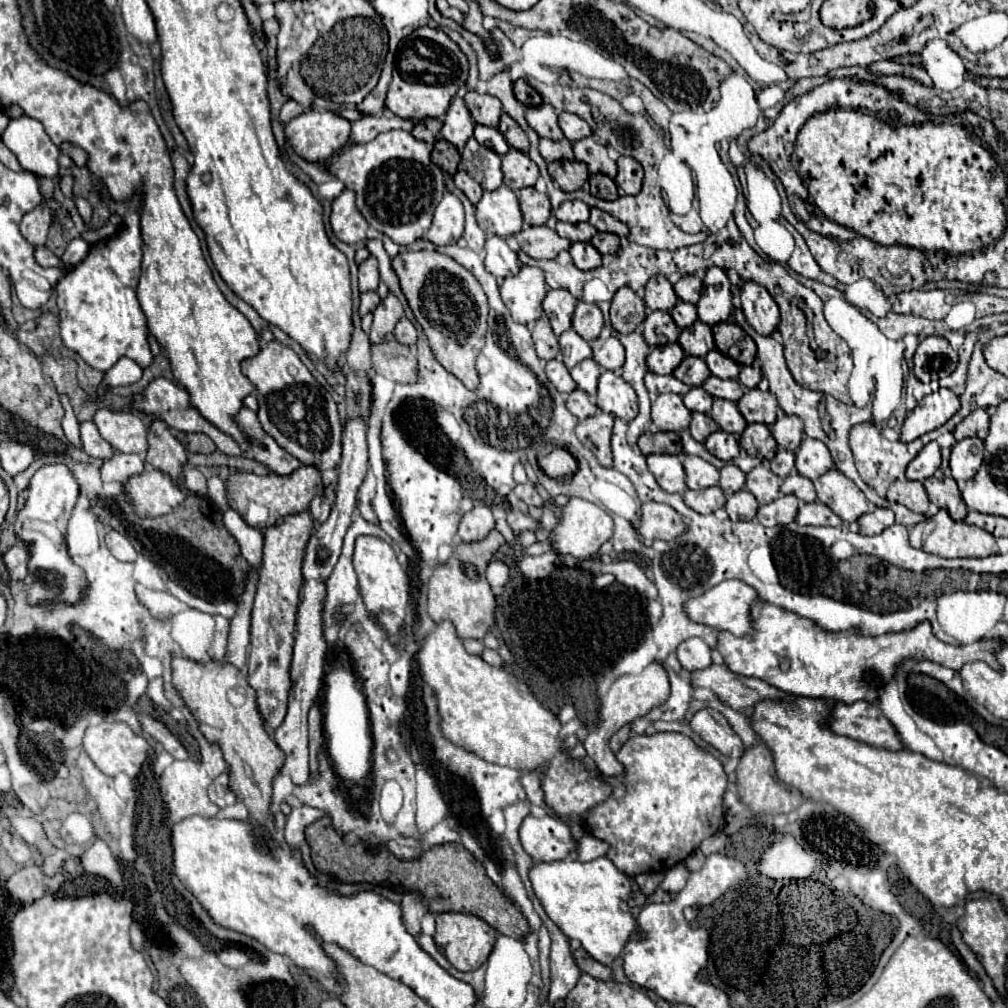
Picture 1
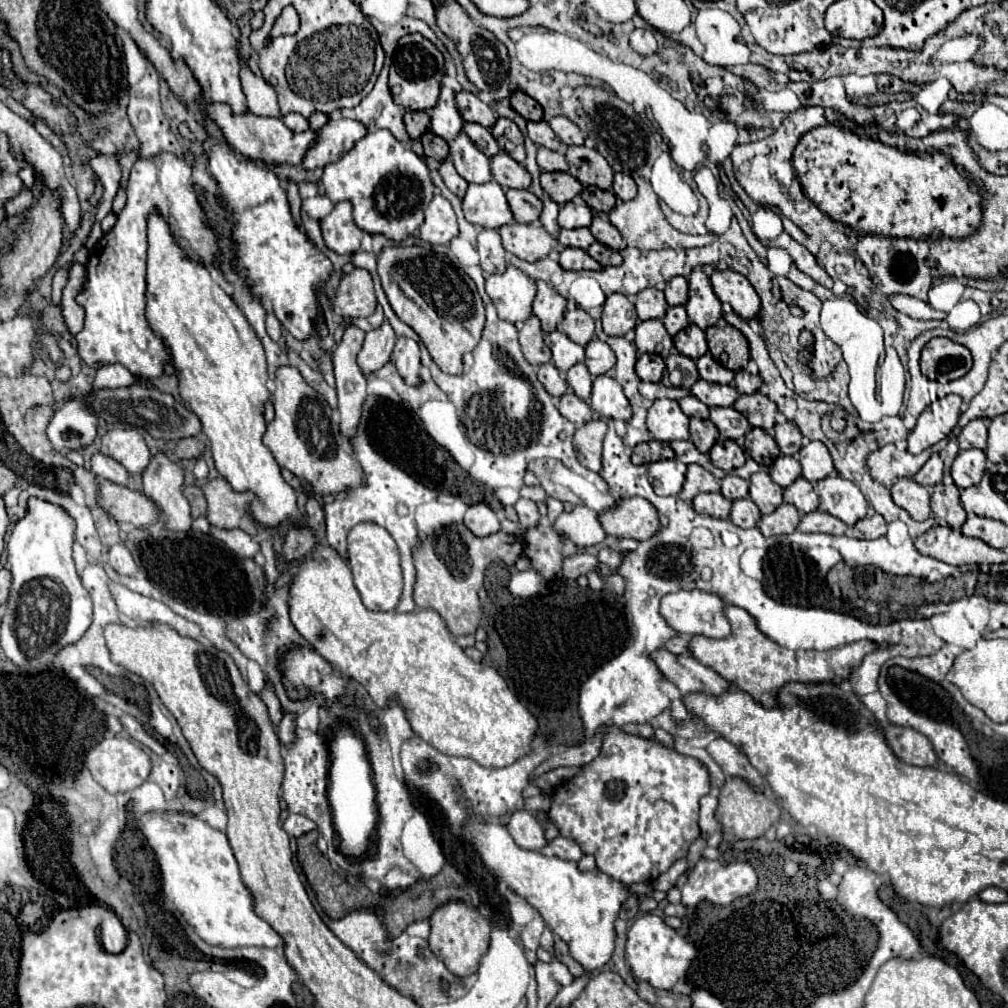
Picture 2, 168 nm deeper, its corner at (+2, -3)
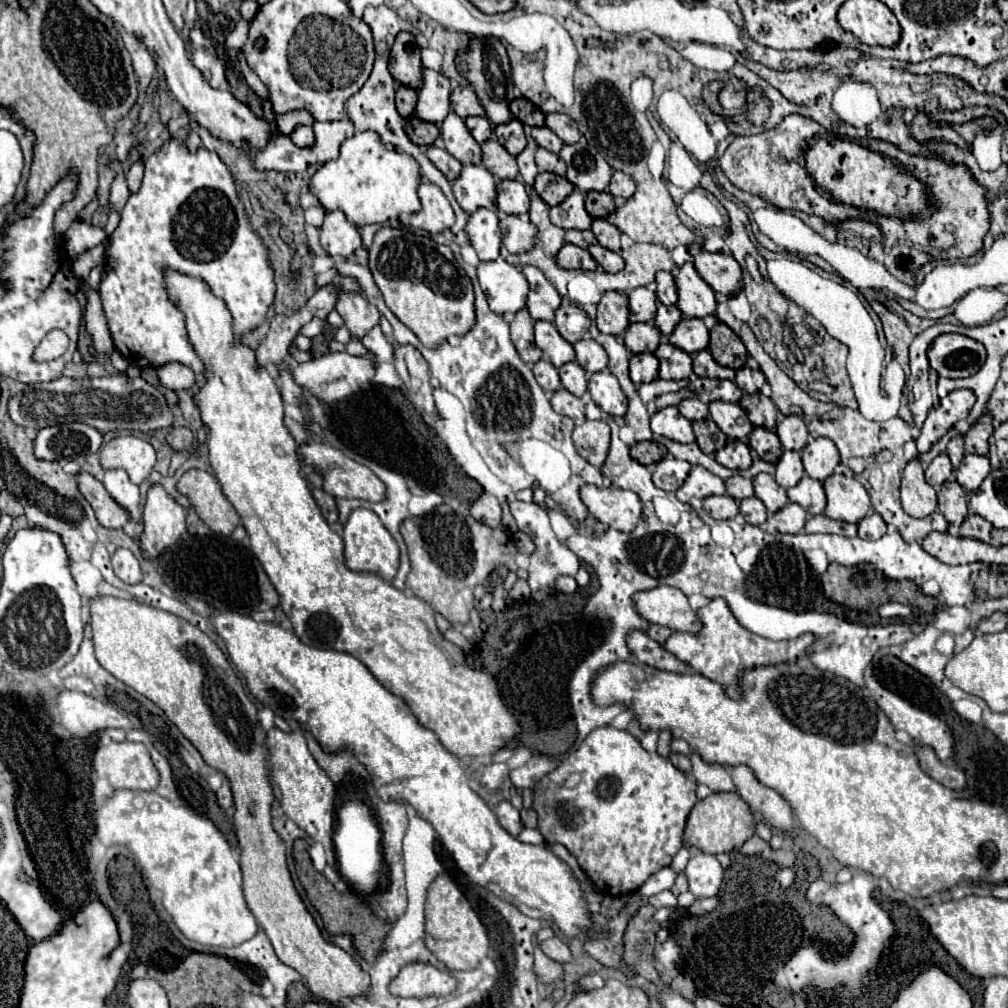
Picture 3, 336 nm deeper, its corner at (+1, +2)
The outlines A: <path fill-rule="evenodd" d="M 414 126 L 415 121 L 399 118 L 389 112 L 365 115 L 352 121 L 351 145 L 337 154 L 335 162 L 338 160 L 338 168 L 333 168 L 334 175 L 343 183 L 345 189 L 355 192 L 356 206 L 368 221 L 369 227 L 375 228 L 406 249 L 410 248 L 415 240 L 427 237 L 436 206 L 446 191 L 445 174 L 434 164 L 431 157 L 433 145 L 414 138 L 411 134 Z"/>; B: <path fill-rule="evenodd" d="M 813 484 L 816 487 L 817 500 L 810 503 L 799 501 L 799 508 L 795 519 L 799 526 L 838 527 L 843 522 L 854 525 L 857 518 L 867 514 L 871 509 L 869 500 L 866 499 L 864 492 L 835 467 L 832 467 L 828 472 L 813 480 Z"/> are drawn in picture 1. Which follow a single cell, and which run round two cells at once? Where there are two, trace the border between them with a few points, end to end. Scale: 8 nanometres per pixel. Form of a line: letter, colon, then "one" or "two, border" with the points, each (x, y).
A: two, border (410, 133), (404, 129), (391, 129), (378, 133), (370, 141), (353, 143), (351, 145)
B: two, border (817, 500), (825, 503), (843, 521)

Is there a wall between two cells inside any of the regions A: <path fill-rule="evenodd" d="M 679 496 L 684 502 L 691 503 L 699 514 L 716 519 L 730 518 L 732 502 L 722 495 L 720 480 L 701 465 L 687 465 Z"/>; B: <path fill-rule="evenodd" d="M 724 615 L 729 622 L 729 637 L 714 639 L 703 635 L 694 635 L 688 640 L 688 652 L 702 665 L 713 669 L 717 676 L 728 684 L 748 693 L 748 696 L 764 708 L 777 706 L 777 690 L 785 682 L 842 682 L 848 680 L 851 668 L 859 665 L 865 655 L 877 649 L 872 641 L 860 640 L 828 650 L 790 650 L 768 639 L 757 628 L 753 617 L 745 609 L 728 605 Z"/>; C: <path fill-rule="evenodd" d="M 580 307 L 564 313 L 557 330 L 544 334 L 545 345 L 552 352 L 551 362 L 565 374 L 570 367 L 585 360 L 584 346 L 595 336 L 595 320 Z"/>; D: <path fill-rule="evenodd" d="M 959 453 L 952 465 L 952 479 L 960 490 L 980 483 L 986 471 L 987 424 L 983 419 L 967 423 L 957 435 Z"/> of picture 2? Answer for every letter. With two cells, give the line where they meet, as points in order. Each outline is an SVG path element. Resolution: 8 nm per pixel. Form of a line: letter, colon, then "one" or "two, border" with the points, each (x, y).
A: two, border (720, 492), (700, 492), (691, 502)
B: one
C: two, border (557, 330), (560, 330), (583, 347)
D: two, border (959, 450), (974, 447), (984, 451)

